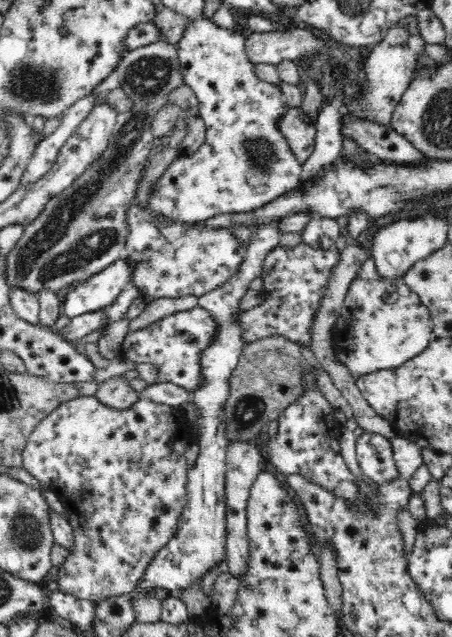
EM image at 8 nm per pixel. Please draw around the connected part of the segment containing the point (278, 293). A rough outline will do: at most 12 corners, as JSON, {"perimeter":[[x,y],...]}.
{"perimeter":[[335,246],[274,247],[260,306],[240,313],[244,342],[310,346]]}

